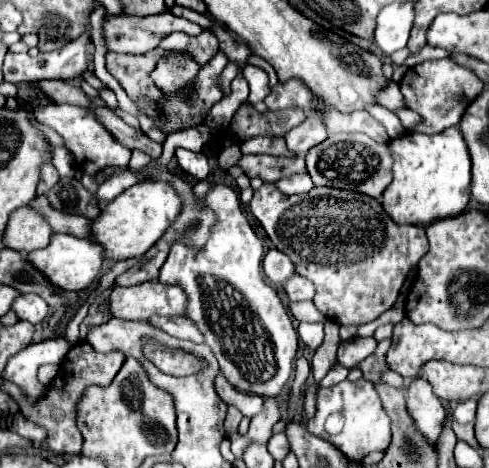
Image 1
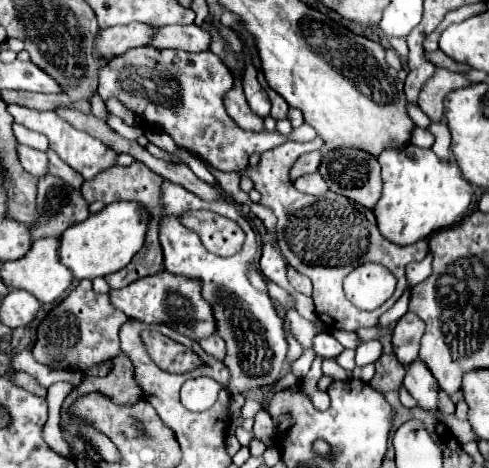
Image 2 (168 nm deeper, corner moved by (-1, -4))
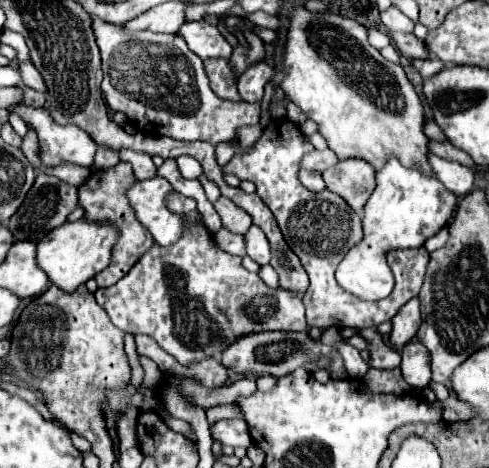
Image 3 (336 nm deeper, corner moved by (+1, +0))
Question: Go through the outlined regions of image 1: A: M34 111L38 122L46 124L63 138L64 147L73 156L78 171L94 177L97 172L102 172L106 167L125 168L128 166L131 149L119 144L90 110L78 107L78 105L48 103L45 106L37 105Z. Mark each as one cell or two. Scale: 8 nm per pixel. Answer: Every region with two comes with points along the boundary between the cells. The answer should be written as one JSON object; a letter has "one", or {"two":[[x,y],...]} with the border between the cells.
{"A":"one"}

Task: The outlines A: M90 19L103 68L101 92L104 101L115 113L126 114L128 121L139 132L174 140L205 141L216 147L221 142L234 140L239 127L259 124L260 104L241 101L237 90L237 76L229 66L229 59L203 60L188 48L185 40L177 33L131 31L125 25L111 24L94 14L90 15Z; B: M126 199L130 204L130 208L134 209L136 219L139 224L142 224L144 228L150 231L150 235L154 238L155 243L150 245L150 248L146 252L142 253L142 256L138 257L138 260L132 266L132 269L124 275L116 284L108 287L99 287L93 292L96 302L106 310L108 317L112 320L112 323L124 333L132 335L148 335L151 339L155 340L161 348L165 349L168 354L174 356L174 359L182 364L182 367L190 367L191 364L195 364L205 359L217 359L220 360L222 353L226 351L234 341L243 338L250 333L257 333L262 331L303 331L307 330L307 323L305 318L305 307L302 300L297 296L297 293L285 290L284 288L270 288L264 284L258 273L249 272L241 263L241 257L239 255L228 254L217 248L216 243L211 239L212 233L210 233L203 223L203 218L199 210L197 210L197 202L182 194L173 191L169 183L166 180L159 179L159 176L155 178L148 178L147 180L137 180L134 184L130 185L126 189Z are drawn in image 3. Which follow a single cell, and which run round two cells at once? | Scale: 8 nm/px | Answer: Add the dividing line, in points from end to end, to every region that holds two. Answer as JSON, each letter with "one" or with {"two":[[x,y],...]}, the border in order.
{"A":{"two":[[203,60],[204,75],[207,78],[209,87],[219,97],[240,101]]},"B":{"two":[[173,191],[164,200],[165,205],[181,218],[181,233],[173,243],[155,243]]}}

